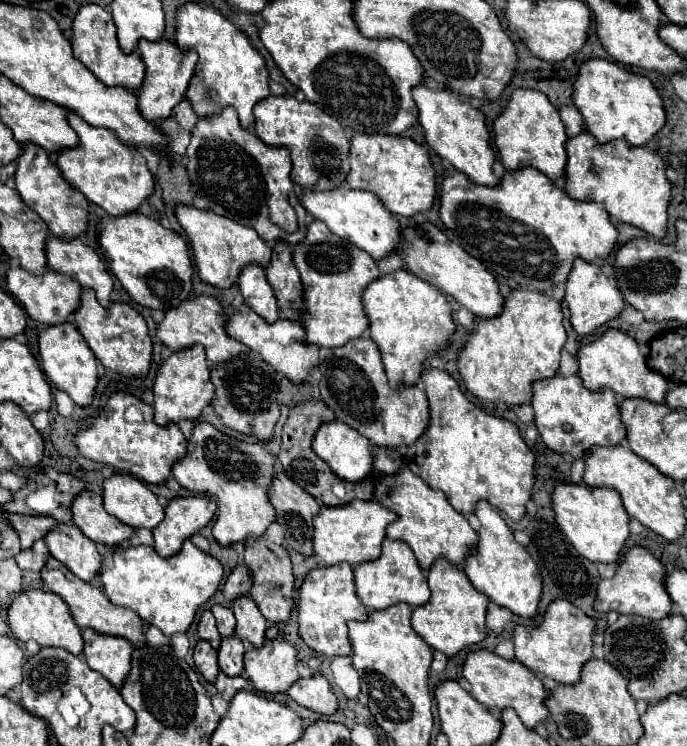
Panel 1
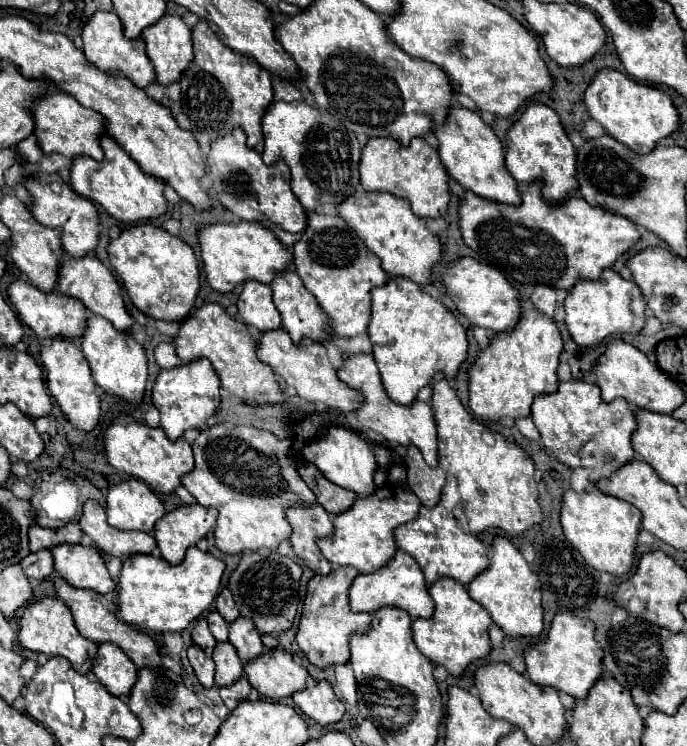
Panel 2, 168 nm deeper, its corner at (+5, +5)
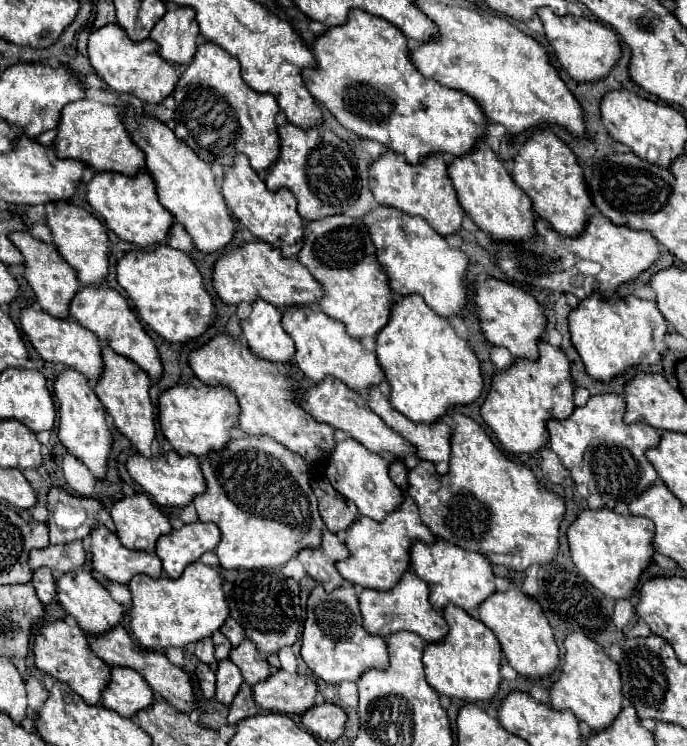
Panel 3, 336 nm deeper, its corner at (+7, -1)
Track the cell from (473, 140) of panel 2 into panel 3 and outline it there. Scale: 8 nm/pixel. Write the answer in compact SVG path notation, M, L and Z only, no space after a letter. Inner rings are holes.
M478 142L478 146L474 146L474 152L468 152L466 156L456 156L448 164L448 176L458 194L460 206L490 238L526 240L534 236L534 214L530 198L512 182L496 152L492 152L484 142L482 146Z

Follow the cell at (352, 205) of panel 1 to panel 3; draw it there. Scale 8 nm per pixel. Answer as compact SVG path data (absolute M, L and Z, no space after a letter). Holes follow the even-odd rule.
M378 206L362 216L362 222L376 246L376 258L390 280L390 288L400 294L420 294L424 302L442 316L460 316L466 306L464 270L468 256L456 248L450 248L442 236L438 236L422 218L410 216L390 206Z

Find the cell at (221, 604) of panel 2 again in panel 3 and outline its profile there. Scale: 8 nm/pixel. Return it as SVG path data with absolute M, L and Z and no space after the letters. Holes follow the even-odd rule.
M226 618L226 622L222 624L220 632L222 632L232 644L240 644L240 642L244 640L244 630L242 630L242 626L240 626L236 620L232 620L232 618Z

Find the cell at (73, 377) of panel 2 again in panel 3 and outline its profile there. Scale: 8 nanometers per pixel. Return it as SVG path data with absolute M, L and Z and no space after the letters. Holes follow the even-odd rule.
M64 368L56 380L54 380L54 396L58 404L58 438L60 442L78 458L82 460L88 470L102 478L106 470L106 458L110 452L110 440L112 432L106 424L106 412L94 390L90 388L88 378L74 370L74 368Z

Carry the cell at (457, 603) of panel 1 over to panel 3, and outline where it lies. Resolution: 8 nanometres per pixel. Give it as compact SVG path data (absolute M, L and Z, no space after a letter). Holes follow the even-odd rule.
M448 604L442 610L444 620L448 622L448 634L440 642L428 642L424 646L424 670L428 684L450 698L462 700L490 700L500 684L500 658L502 650L498 638L490 628L486 628L478 618L470 616L466 610Z

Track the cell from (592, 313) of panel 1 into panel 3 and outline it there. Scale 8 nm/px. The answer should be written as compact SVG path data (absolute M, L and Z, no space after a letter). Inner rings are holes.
M590 294L570 312L568 326L586 372L596 380L612 380L618 372L638 364L656 364L666 352L664 334L668 334L668 324L662 320L654 302L636 296L630 296L628 302L622 296L606 298L602 294Z

